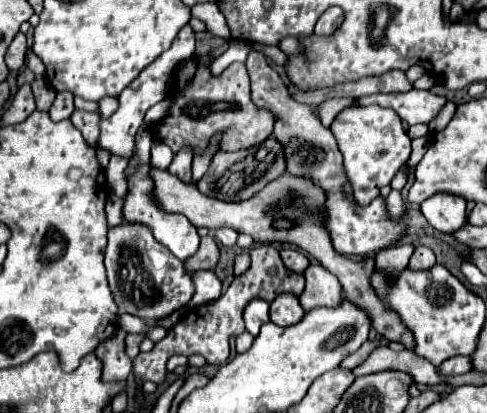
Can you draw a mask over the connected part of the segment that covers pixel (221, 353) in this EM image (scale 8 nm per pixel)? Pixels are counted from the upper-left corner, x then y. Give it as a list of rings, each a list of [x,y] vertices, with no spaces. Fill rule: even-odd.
[[[255,245],[250,250],[250,258],[252,258],[250,268],[244,274],[240,274],[240,276],[234,278],[234,282],[230,284],[230,288],[226,290],[224,296],[220,296],[216,302],[210,302],[210,304],[186,310],[186,314],[180,320],[180,324],[176,324],[174,328],[170,328],[168,334],[166,334],[166,338],[160,340],[154,346],[152,352],[148,352],[148,354],[140,352],[134,358],[134,374],[136,374],[138,382],[154,380],[156,384],[160,384],[164,380],[166,360],[170,356],[174,356],[174,354],[184,354],[184,356],[202,354],[208,364],[222,366],[228,360],[228,354],[230,354],[230,336],[238,336],[238,334],[244,332],[242,310],[244,310],[246,302],[250,302],[256,296],[272,302],[282,292],[292,292],[296,296],[302,294],[302,290],[304,290],[304,276],[296,274],[296,272],[290,272],[282,264],[278,250],[272,248],[272,245]]]

